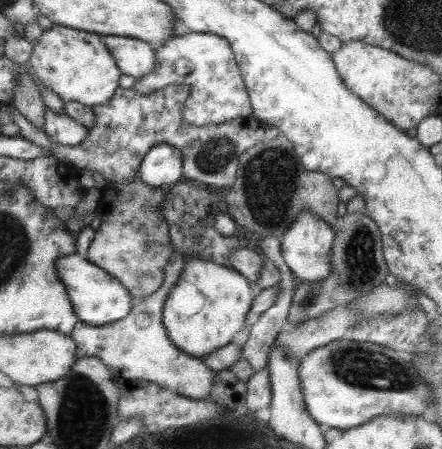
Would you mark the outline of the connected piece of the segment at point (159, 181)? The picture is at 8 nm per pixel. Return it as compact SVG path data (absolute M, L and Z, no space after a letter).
M155 146L144 156L137 175L148 186L169 189L182 178L181 153L174 146Z

